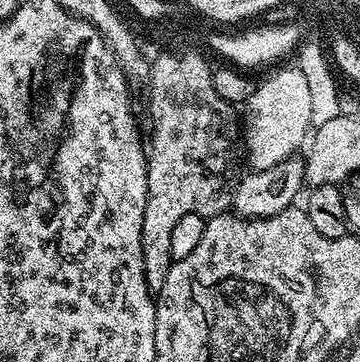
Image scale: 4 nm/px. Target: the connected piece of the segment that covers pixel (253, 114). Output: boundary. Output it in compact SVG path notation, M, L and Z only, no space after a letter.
M298 68L277 70L270 78L260 79L244 110L243 150L249 153L253 170L275 168L275 164L286 162L306 145L313 126L311 95L306 77Z

